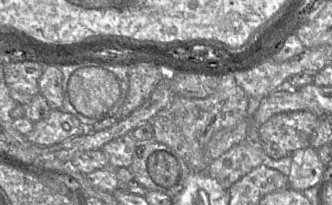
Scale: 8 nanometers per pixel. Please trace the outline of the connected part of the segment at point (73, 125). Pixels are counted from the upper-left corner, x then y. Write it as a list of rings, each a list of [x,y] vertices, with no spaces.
[[[51,109],[46,118],[34,123],[32,132],[26,137],[32,144],[50,146],[86,131],[87,127],[73,114]]]

